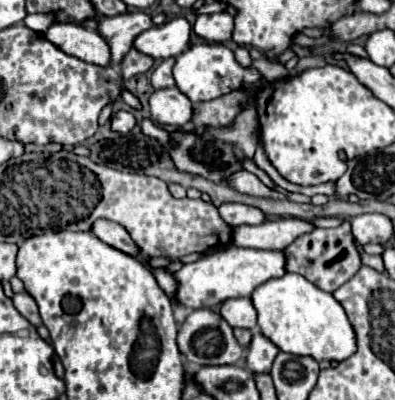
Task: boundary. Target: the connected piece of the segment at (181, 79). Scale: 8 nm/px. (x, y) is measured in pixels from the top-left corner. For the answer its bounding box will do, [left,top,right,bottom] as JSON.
[174,44,260,104]

